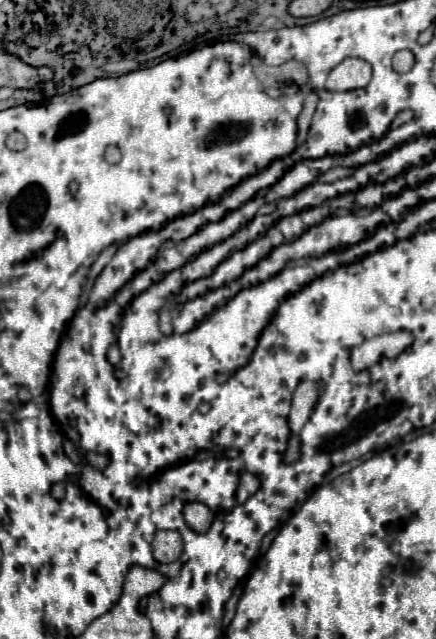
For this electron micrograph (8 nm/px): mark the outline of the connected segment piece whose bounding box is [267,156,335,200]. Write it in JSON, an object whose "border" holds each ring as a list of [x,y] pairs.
{"border":[[[335,156],[297,162],[277,184],[271,186],[271,190],[267,190],[267,198],[269,198],[269,200],[277,200],[277,198],[293,196],[293,194],[299,192],[301,188],[313,184],[319,174],[327,172],[327,170],[333,168],[333,166],[335,166]]]}

